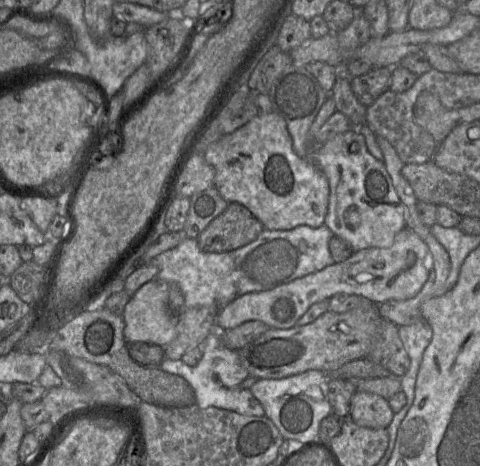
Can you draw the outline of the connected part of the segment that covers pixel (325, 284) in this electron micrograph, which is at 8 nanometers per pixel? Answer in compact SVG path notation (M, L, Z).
M405 227L389 247L372 247L354 252L347 260L295 279L268 291L244 294L220 310L215 323L233 329L244 322L259 320L270 328L290 329L315 303L337 294L360 295L375 304L407 300L416 296L429 276L430 251L424 241Z

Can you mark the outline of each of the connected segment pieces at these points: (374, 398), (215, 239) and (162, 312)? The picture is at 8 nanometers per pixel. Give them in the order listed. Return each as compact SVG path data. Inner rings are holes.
M356 391L351 399L349 419L362 427L387 428L394 416L389 402L382 396L365 391Z
M233 202L204 229L197 240L202 251L223 253L251 243L263 230L262 223L246 207Z
M157 278L143 284L126 304L122 318L126 342L147 342L167 346L176 337L177 318L169 309L169 285Z

